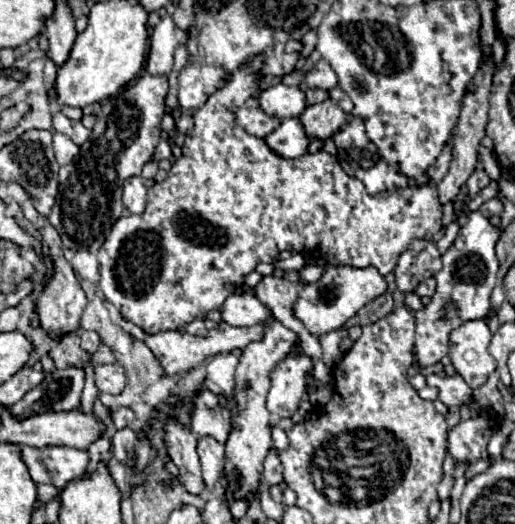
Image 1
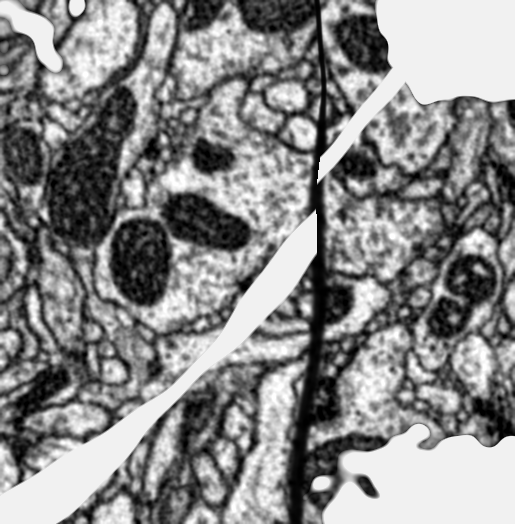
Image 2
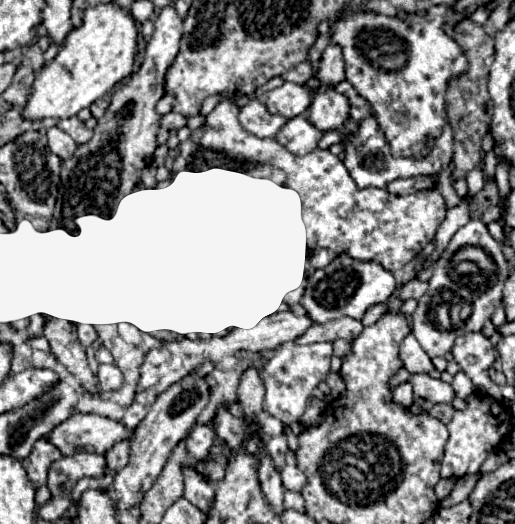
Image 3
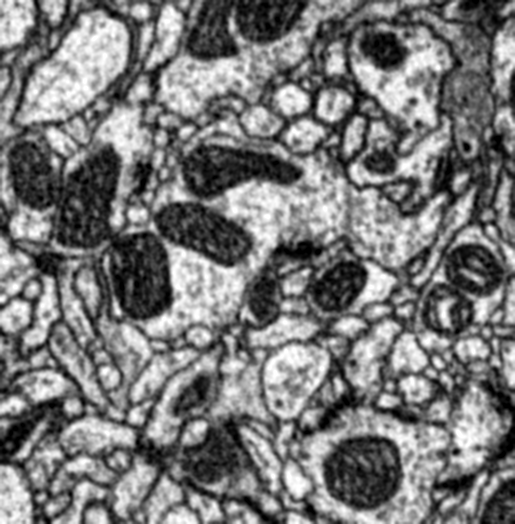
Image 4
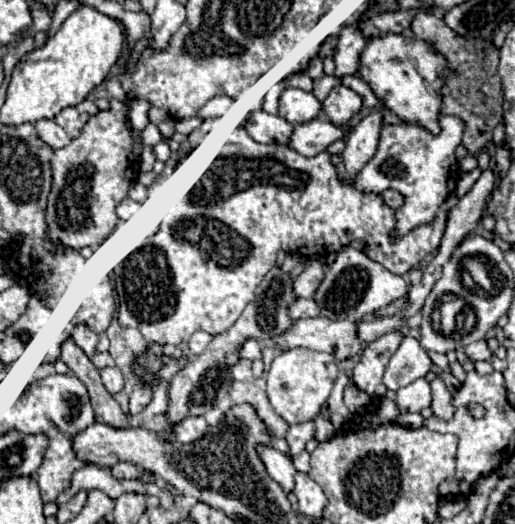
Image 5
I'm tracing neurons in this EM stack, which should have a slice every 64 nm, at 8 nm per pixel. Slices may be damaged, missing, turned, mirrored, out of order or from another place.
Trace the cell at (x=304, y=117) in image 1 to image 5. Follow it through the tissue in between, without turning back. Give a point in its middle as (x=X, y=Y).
(x=343, y=103)

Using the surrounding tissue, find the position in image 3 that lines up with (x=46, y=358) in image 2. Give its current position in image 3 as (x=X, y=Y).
(x=46, y=367)

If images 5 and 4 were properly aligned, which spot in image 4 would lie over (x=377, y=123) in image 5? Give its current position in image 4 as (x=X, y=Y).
(x=371, y=118)

